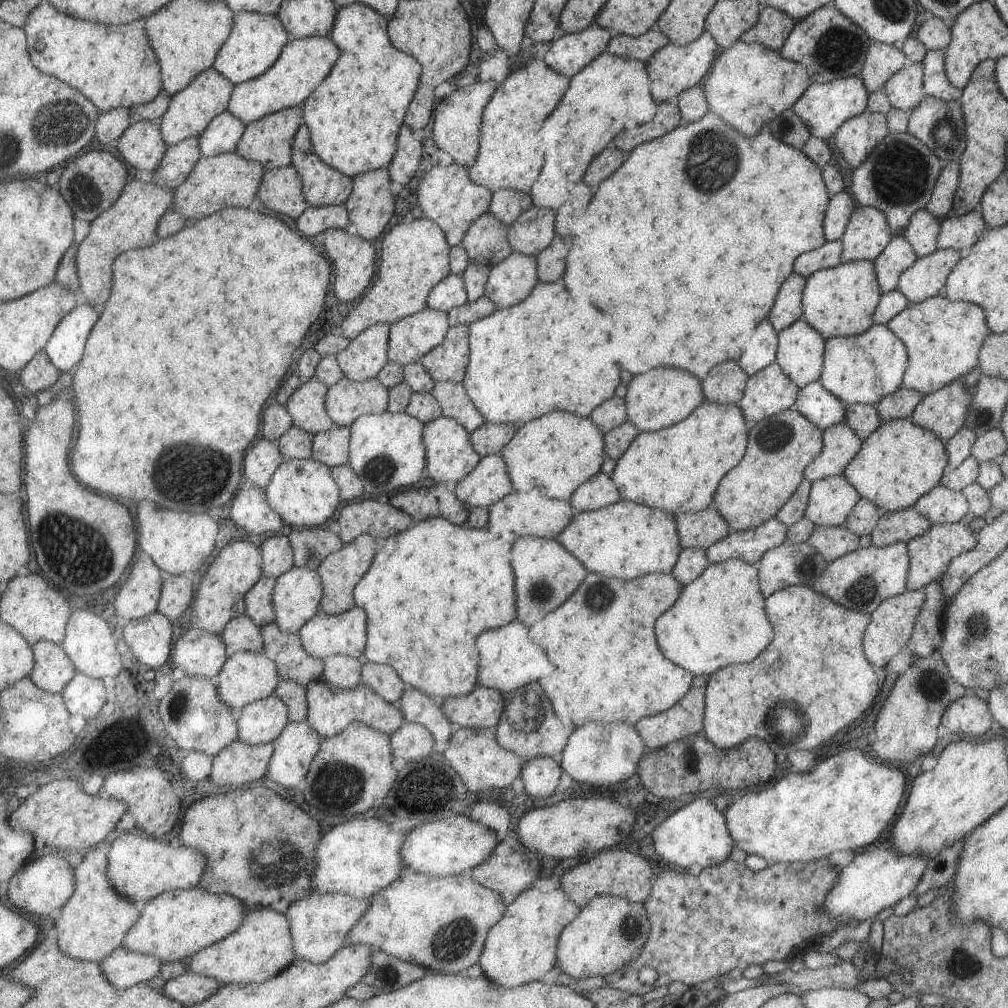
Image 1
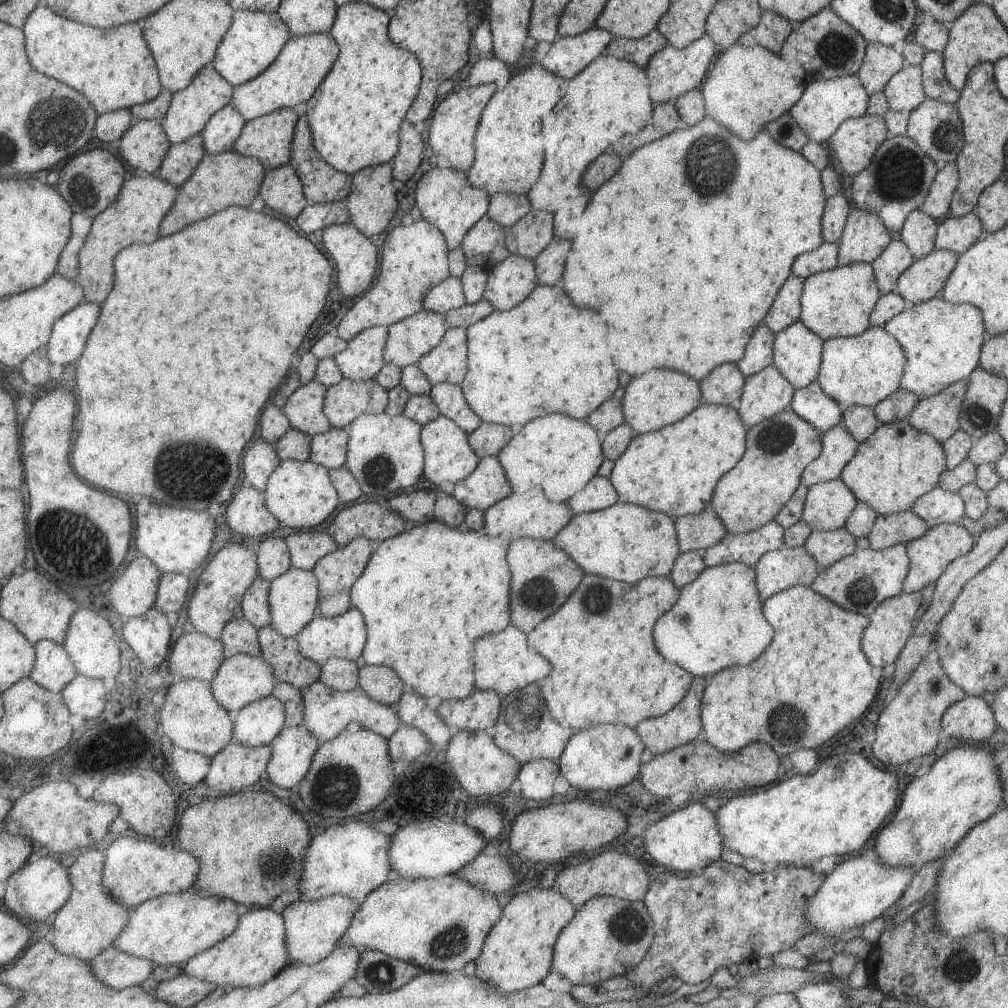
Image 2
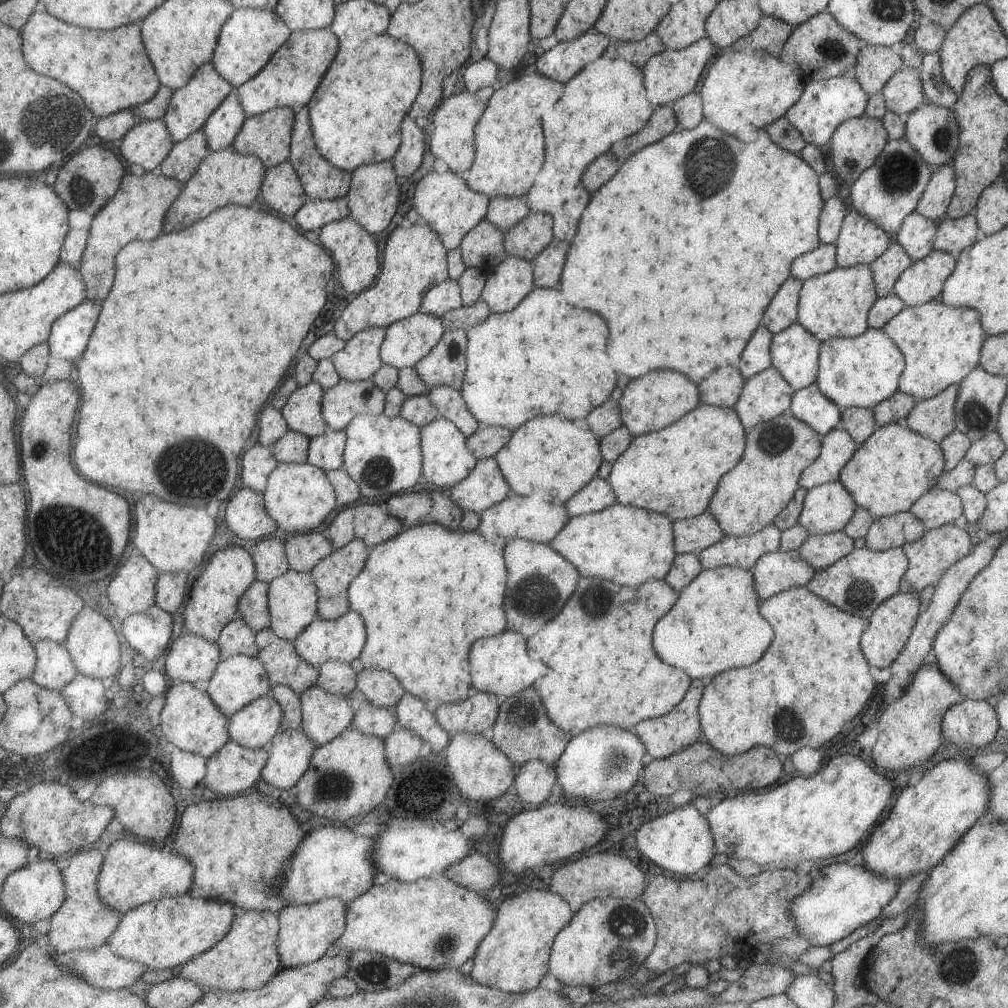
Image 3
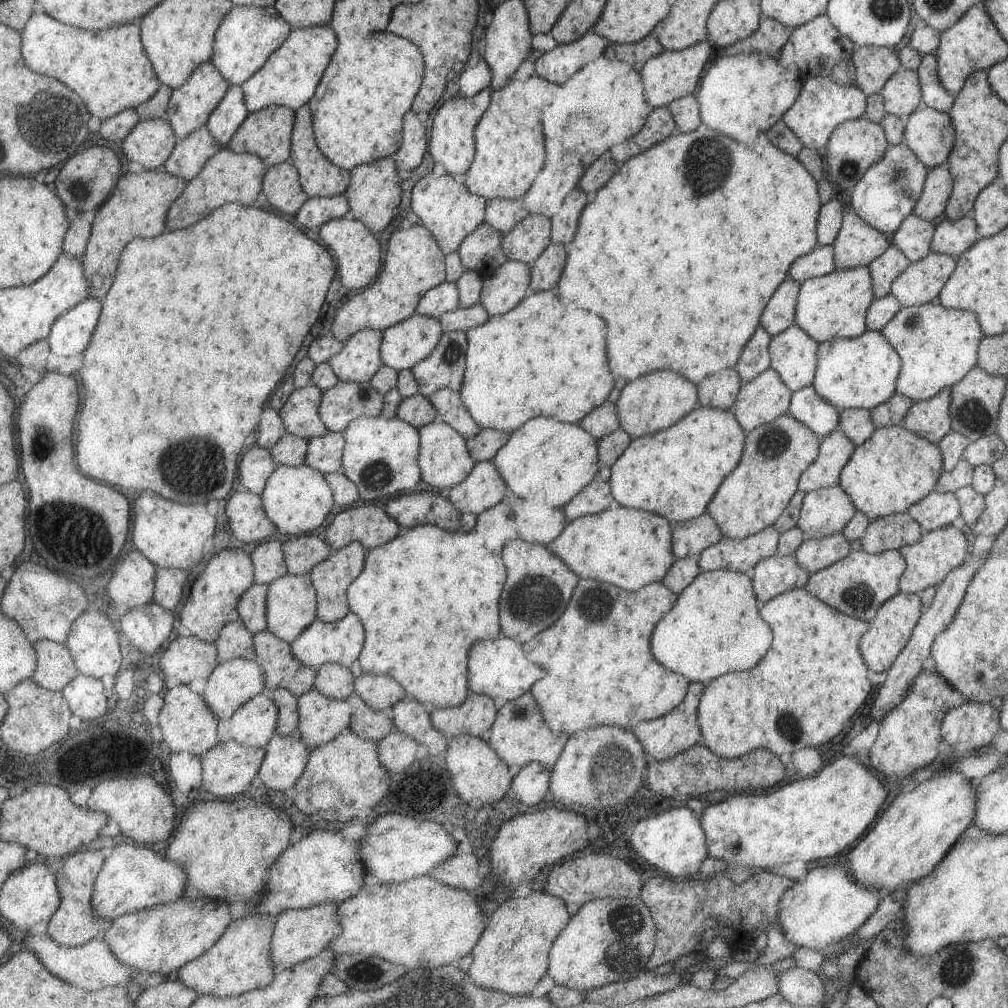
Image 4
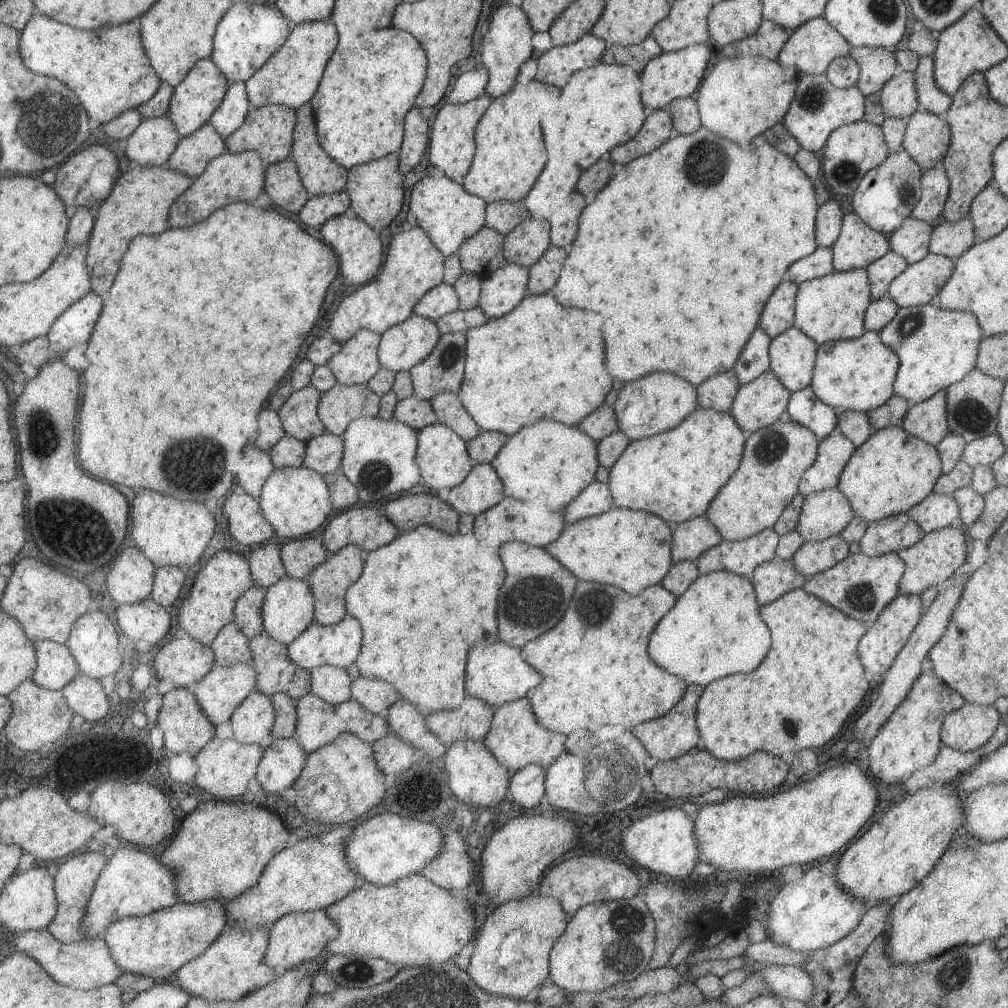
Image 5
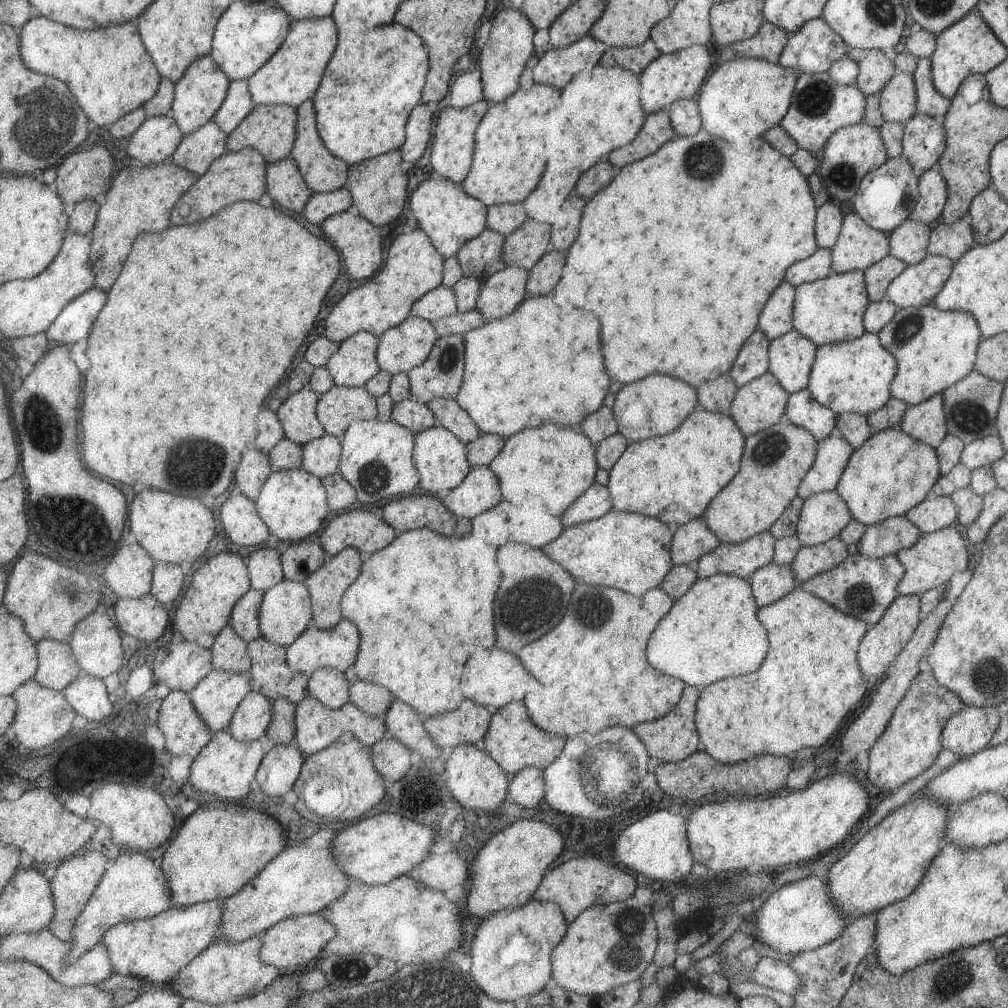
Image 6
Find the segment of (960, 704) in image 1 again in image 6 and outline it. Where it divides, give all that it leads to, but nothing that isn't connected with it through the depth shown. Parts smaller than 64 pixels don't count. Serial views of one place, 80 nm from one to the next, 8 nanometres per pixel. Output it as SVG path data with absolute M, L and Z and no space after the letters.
M964 705L963 708L947 719L943 730L941 731L940 743L943 749L949 749L957 756L969 757L977 751L983 750L991 736L995 734L999 725L999 714L996 707L974 707L973 705Z

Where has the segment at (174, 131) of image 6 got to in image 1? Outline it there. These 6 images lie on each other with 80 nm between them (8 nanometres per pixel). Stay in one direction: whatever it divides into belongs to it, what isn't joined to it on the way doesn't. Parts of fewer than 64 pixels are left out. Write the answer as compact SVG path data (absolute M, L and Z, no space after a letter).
M151 121L133 122L118 141L118 150L126 163L135 170L153 174L159 169L168 146L159 123Z

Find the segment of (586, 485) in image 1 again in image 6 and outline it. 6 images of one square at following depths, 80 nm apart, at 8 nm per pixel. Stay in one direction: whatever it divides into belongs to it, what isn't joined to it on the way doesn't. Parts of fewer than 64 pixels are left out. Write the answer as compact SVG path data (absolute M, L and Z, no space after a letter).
M593 483L586 488L560 516L563 527L598 519L612 509L612 500L606 486Z

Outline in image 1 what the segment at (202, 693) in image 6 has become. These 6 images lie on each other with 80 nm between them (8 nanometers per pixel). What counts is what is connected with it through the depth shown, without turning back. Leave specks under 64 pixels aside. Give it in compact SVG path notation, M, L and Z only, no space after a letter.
M242 651L234 656L229 656L216 683L223 702L233 708L243 710L253 702L274 695L282 680L279 666L266 653Z

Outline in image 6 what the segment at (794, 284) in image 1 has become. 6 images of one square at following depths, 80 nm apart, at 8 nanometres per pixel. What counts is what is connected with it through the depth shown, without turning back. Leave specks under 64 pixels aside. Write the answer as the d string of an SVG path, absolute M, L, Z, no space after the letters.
M783 281L765 302L758 317L757 329L769 342L792 330L794 293L794 288Z

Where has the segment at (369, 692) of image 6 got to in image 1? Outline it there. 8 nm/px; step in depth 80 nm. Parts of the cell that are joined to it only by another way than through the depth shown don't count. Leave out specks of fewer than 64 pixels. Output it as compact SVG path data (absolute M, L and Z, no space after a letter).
M367 662L363 664L363 683L382 700L391 705L402 696L405 688L399 676L388 666Z

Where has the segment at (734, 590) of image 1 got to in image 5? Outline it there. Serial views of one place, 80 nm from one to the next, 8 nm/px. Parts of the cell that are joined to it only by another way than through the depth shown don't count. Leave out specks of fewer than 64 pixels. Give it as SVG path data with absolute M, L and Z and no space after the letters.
M727 571L698 575L691 586L676 597L671 610L664 614L648 638L647 652L651 662L669 674L681 677L687 685L707 686L723 676L755 670L770 647L770 632L759 616L758 602L751 581Z

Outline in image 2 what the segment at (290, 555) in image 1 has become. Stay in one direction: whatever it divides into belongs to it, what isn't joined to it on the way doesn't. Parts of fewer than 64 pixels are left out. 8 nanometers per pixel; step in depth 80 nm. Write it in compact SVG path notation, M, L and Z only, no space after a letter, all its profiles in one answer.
M268 538L258 546L260 577L275 581L293 567L286 538Z

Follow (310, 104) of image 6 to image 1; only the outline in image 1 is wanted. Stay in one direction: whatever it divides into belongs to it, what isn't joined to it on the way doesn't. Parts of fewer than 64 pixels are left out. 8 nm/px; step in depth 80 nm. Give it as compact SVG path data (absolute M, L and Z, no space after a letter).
M307 124L299 128L294 141L293 167L302 177L310 207L343 205L353 192L353 179L323 163L315 152Z

